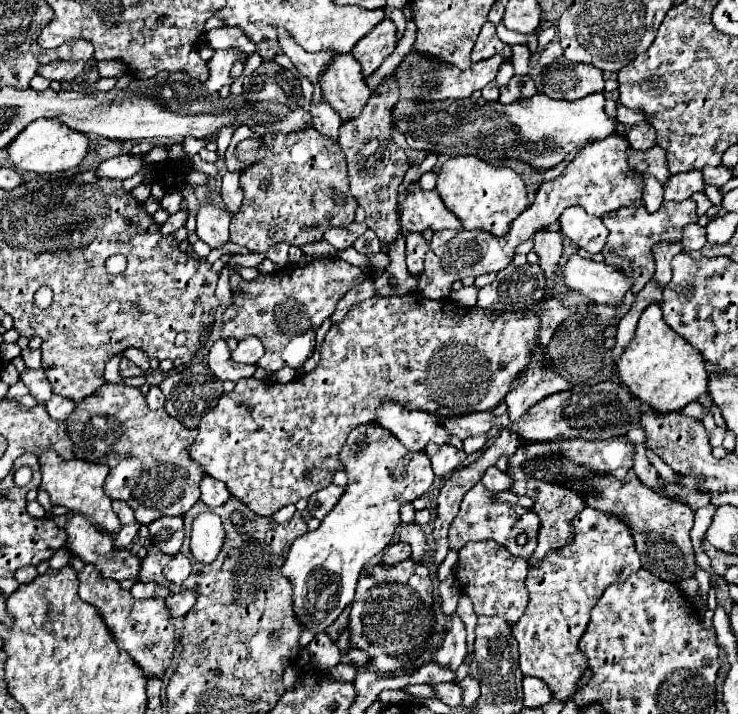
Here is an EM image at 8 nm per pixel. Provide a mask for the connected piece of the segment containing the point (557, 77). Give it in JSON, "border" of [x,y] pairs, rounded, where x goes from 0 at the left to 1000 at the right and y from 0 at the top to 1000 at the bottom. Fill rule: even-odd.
{"border":[[[757,80],[738,94],[736,130],[747,139],[782,141],[801,130],[817,130],[817,102],[804,91],[774,88]]]}

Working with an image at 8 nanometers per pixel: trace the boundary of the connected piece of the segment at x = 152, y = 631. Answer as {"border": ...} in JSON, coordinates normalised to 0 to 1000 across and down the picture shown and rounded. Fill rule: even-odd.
{"border":[[[115,791],[107,803],[107,836],[126,850],[131,850],[137,867],[148,878],[164,912],[175,915],[178,923],[194,937],[199,951],[213,948],[221,951],[226,934],[232,931],[234,912],[240,906],[237,875],[232,870],[232,859],[226,859],[226,845],[218,836],[210,839],[183,839],[172,825],[164,825],[159,814],[142,811],[129,791]]]}

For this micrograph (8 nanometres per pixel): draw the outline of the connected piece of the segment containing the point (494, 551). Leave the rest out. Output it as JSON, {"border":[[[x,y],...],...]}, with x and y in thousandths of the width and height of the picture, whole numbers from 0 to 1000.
{"border":[[[660,758],[633,761],[622,772],[619,814],[625,828],[641,842],[646,861],[673,861],[695,875],[703,870],[717,842],[717,831],[711,825],[714,794],[711,783],[687,775],[679,763],[660,763]]]}

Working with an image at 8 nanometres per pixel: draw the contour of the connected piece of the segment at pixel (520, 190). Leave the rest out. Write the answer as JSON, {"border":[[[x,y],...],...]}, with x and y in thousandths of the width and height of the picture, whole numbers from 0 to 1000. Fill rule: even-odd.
{"border":[[[617,217],[598,234],[592,270],[598,273],[603,290],[622,304],[627,321],[660,324],[671,332],[684,332],[692,321],[692,310],[717,290],[711,256],[695,237],[665,231],[638,217]]]}

